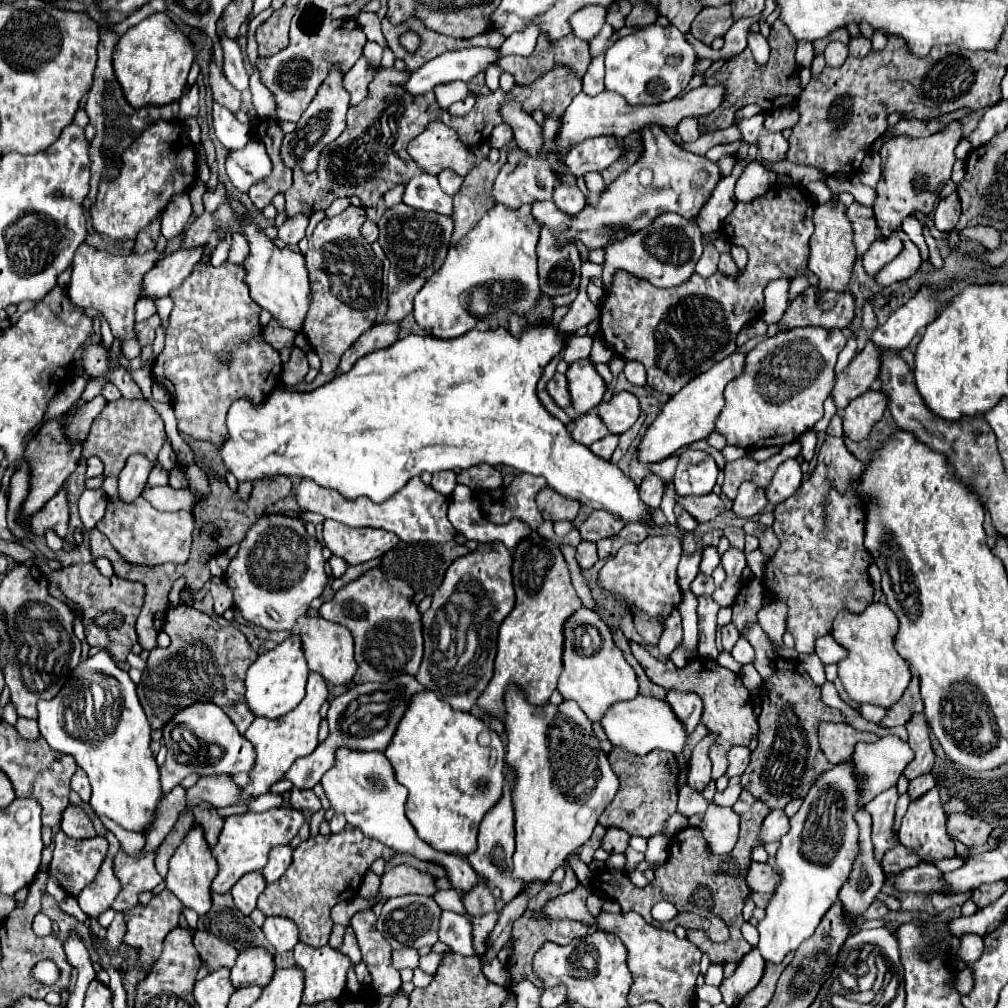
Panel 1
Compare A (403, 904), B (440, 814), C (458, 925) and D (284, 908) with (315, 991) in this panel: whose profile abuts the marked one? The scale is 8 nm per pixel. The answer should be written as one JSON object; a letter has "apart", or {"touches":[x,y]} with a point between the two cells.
{"A":"apart","B":"apart","C":"apart","D":{"touches":[313,946]}}

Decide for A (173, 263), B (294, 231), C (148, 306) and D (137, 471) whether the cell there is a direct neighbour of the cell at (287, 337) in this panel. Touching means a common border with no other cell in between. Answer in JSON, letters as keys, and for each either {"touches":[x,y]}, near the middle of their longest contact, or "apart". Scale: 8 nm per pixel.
{"A":"apart","B":"apart","C":"apart","D":"apart"}

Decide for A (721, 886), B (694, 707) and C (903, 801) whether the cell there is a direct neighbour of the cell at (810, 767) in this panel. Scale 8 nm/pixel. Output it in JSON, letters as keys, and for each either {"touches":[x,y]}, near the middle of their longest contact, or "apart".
{"A":{"touches":[757,798]},"B":"apart","C":"apart"}

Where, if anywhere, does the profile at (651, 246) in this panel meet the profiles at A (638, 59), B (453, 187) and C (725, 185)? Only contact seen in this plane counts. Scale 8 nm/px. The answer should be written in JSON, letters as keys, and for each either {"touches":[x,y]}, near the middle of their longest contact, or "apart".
{"A":"apart","B":"apart","C":{"touches":[698,227]}}

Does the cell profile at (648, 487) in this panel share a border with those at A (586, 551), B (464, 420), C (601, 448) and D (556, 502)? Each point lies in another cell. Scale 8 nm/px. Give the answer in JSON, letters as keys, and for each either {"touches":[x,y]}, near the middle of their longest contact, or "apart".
{"A":"apart","B":{"touches":[642,503]},"C":"apart","D":"apart"}

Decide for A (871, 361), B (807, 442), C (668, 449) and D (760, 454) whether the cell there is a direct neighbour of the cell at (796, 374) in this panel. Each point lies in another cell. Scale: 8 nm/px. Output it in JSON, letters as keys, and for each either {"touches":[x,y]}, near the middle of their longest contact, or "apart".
{"A":{"touches":[833,385]},"B":{"touches":[804,432]},"C":{"touches":[723,391]},"D":{"touches":[765,446]}}

